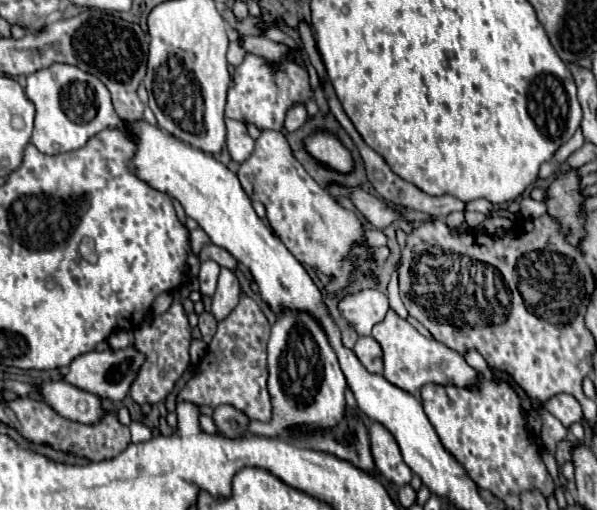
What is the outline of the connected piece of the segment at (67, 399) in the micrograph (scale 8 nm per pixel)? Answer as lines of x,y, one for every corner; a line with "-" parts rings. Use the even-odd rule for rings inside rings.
44,381
36,385
36,389
44,401
64,419
96,425
106,415
98,395
82,391
66,381

